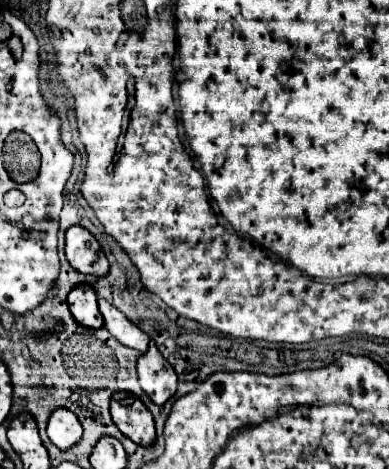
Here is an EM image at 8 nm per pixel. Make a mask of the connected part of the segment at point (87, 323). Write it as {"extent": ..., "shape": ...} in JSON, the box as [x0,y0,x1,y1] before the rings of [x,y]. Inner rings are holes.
{"extent":[69,284,103,330],"shape":[[[79,284],[77,288],[71,290],[69,308],[77,324],[93,330],[103,326],[103,316],[99,314],[97,306],[97,294],[89,284]]]}

